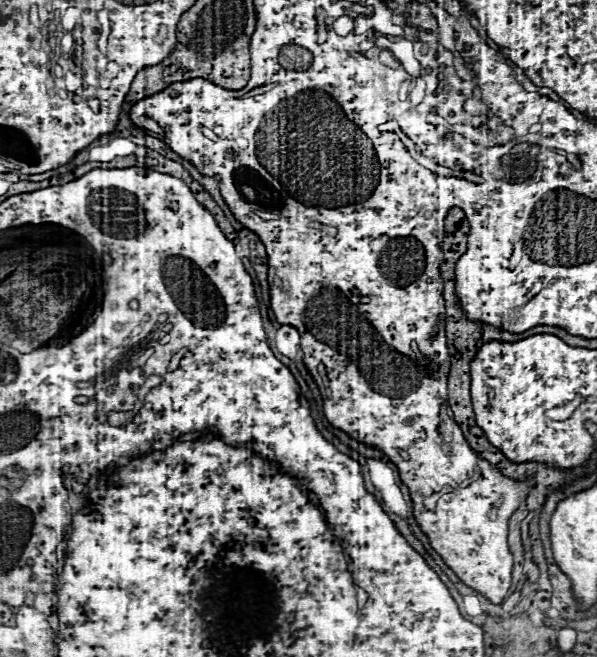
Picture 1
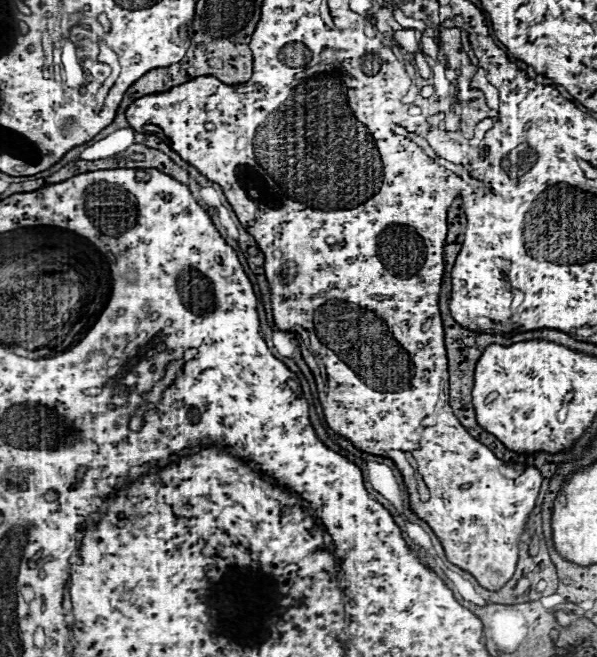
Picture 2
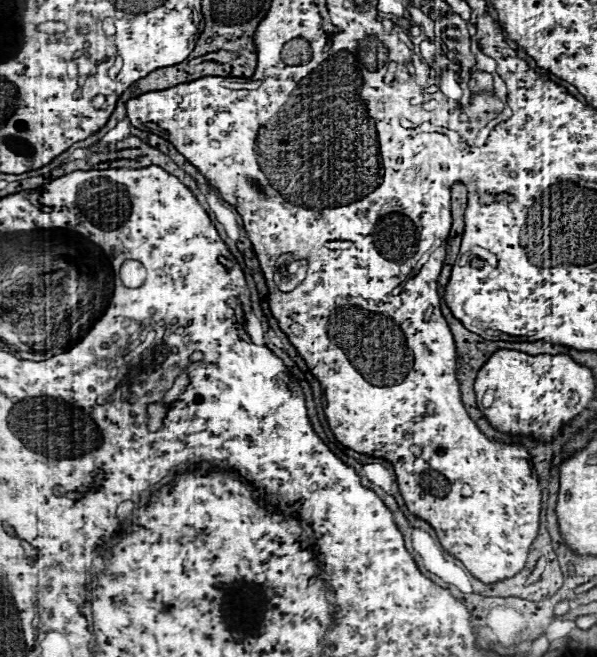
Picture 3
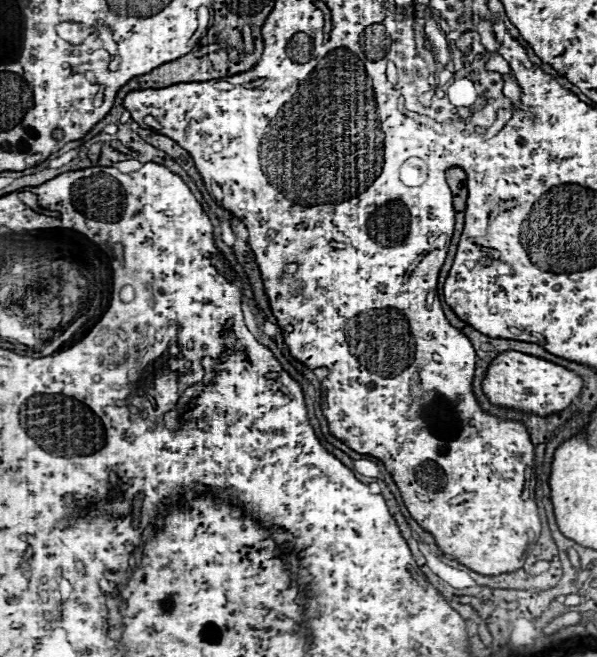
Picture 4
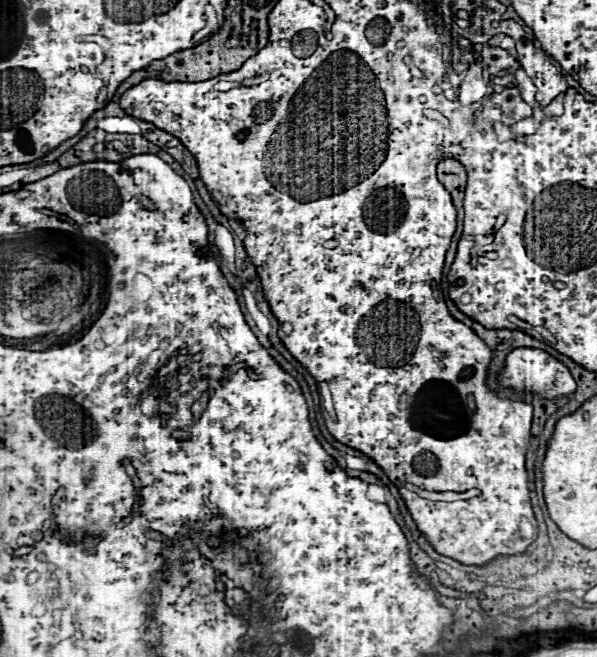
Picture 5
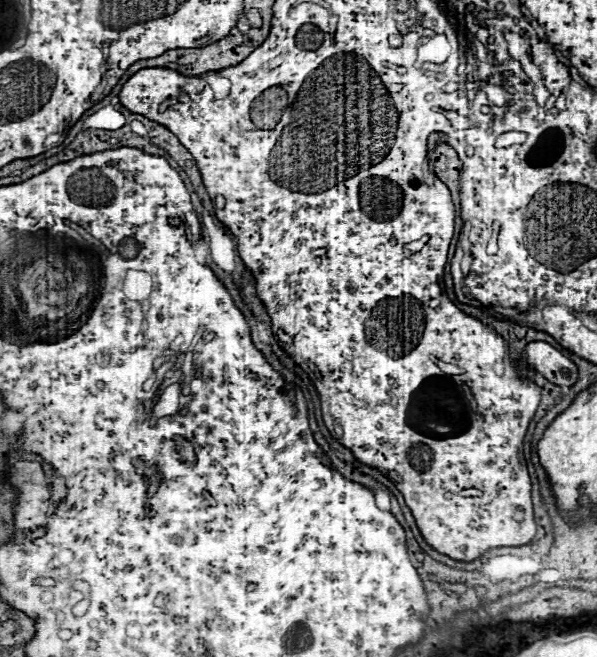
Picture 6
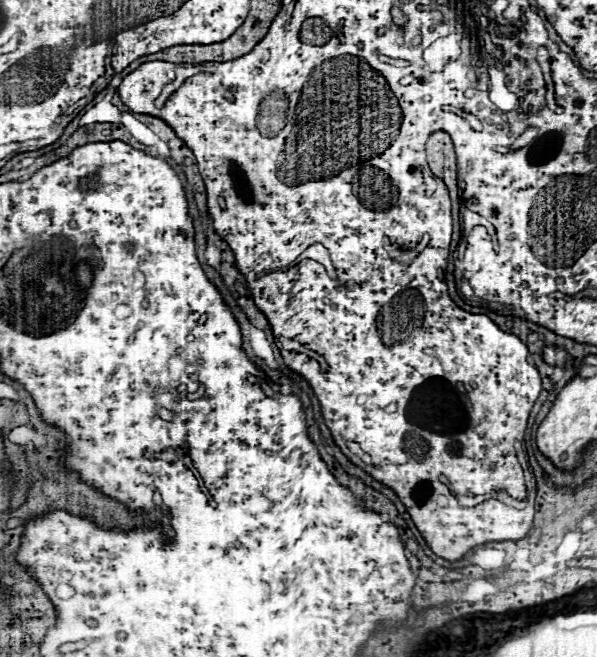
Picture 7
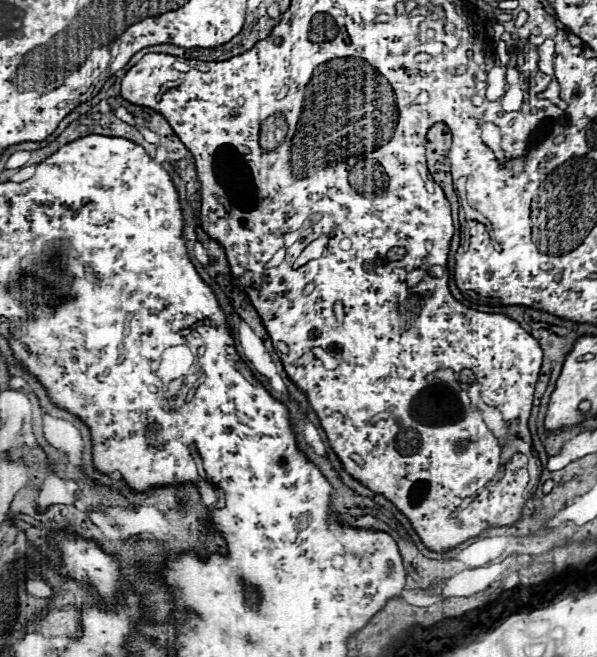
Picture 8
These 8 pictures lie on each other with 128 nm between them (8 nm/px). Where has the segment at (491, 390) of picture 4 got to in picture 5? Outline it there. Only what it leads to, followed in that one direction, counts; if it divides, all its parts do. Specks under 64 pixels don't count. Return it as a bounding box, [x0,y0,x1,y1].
[500,348,576,398]

